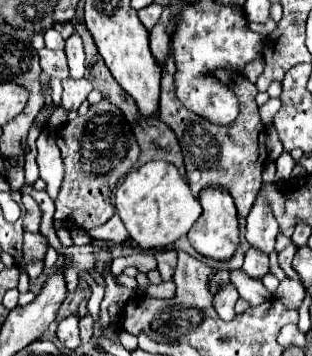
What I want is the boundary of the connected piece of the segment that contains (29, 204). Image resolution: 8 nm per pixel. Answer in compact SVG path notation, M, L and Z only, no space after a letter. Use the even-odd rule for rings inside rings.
M22 195L22 203L24 203L24 230L38 233L40 231L40 221L42 221L42 209L38 207L38 203L30 195Z

